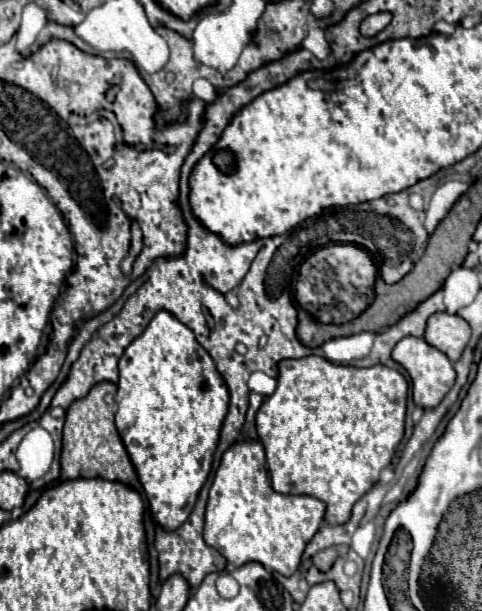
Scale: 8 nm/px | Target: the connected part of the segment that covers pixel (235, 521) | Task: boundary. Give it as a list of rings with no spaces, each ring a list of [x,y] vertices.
[[[239,439],[221,457],[215,473],[203,539],[215,547],[233,567],[257,561],[281,575],[291,575],[301,561],[305,543],[323,521],[325,505],[309,495],[283,495],[273,491],[265,469],[265,447],[261,441]]]

